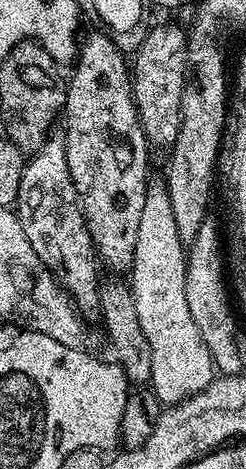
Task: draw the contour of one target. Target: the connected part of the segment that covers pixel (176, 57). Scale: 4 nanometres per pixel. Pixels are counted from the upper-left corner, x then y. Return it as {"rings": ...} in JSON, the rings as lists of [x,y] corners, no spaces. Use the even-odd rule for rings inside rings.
{"rings":[[[157,26],[146,33],[143,44],[135,51],[131,62],[131,89],[137,105],[137,119],[145,129],[146,139],[154,147],[168,147],[179,132],[181,97],[185,79],[186,31],[177,26]]]}

